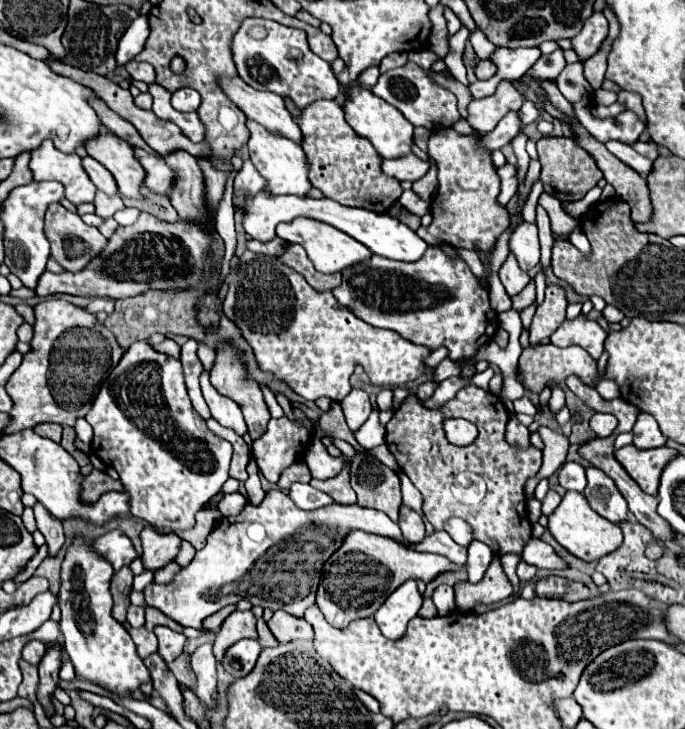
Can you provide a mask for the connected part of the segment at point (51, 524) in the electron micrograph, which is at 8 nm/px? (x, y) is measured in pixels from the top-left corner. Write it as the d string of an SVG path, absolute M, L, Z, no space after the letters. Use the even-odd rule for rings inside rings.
M37 504L35 508L35 520L37 520L37 530L45 536L45 544L49 550L49 556L55 558L61 550L61 546L65 544L65 534L63 534L63 526L51 518L51 514L43 508L43 504Z

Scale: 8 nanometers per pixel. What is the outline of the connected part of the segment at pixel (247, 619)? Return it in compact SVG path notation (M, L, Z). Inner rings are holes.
M251 610L233 612L223 622L223 626L221 626L219 634L217 634L217 640L213 644L213 654L215 654L217 662L223 660L225 648L231 648L237 640L243 640L243 638L255 638L257 640L259 636L257 636L255 624L257 624L257 618L255 618L255 614Z

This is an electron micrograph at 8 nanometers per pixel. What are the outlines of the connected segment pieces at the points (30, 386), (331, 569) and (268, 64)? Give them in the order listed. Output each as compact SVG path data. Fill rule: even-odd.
M45 300L33 310L35 324L33 340L29 344L31 350L23 356L21 366L5 384L5 390L13 400L13 408L9 412L11 422L7 424L5 434L35 428L43 422L74 427L75 420L83 418L91 410L101 380L123 354L115 336L101 326L93 314L65 300ZM89 350L99 350L99 354L95 352L95 356L89 356Z
M351 532L343 546L323 566L321 584L317 590L317 606L331 626L345 628L353 620L367 618L377 612L377 608L385 602L385 582L405 582L405 578L437 578L439 574L457 570L465 570L465 566L455 566L439 554L409 550L375 534Z
M245 18L233 34L231 52L237 74L249 86L253 86L255 90L265 88L279 96L289 96L297 108L305 108L319 98L333 100L341 94L331 64L309 50L303 30L289 28L265 18Z

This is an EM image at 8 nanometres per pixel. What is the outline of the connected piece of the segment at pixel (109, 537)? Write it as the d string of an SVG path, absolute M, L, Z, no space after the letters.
M111 530L105 536L95 538L95 550L99 554L103 554L111 564L113 570L117 572L121 566L131 564L135 558L139 558L139 554L135 552L131 540L125 536L123 530Z

